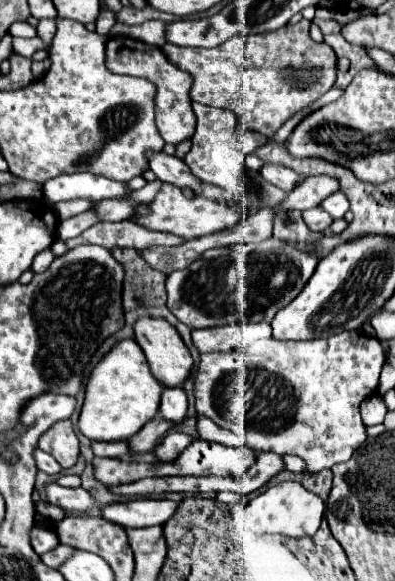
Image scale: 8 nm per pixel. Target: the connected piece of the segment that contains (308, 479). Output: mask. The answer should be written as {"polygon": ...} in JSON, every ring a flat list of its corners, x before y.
{"polygon":[[323,469,319,473,291,473,291,471,283,471,281,479,297,479,297,483,301,483,305,489,315,491,319,497,327,497,331,491,331,469]]}

